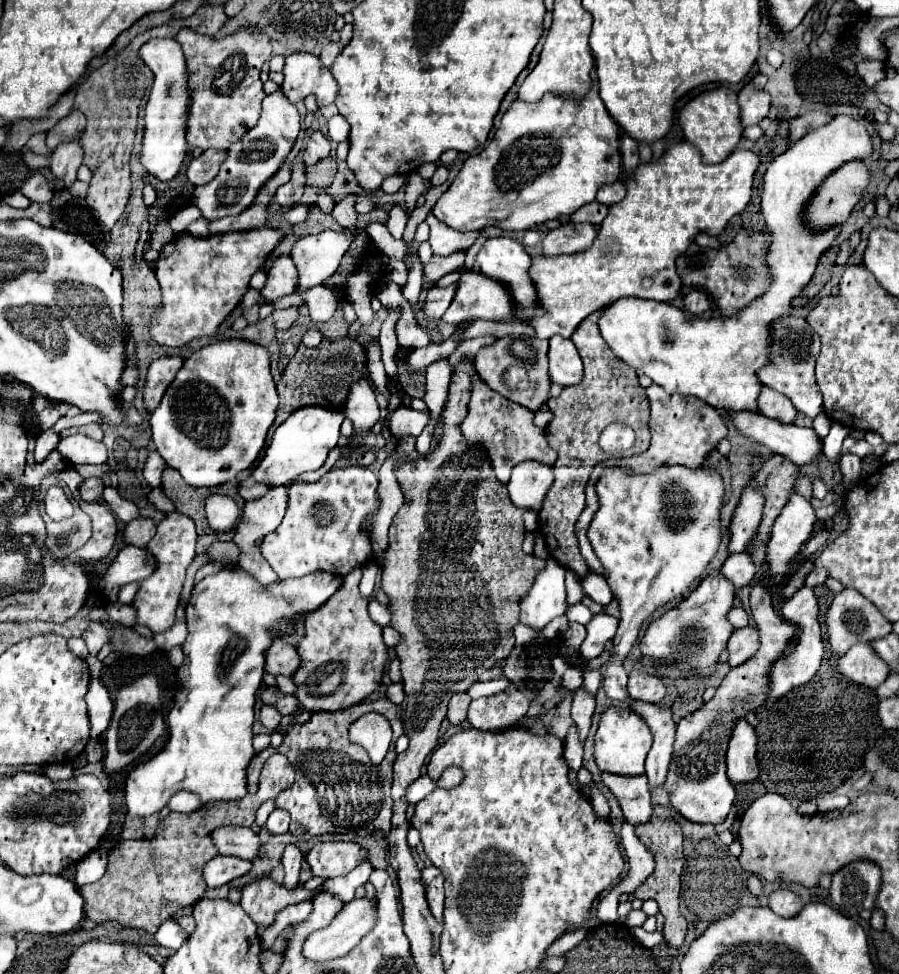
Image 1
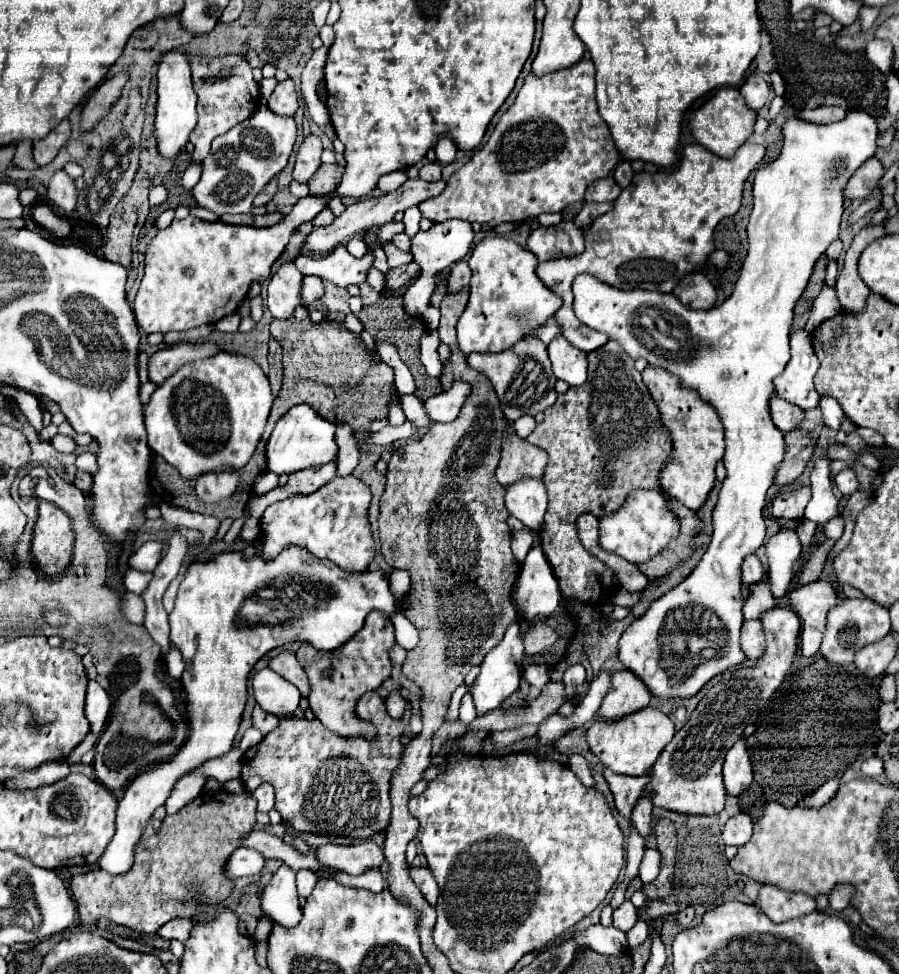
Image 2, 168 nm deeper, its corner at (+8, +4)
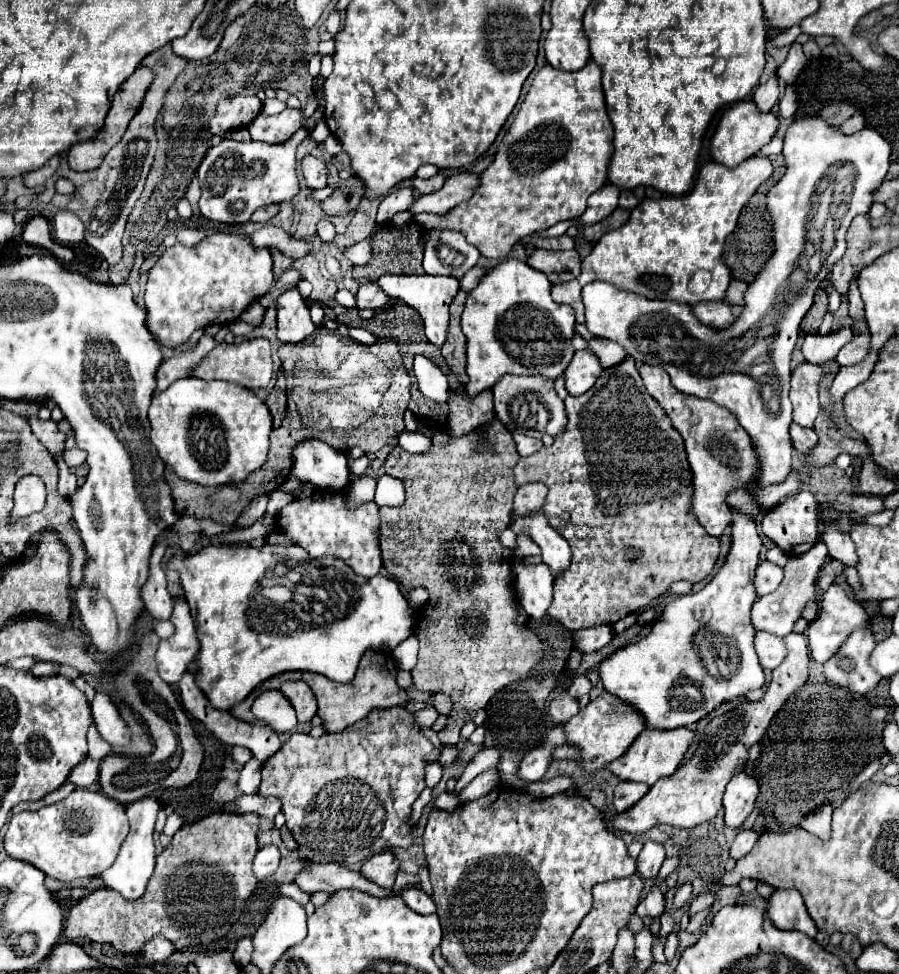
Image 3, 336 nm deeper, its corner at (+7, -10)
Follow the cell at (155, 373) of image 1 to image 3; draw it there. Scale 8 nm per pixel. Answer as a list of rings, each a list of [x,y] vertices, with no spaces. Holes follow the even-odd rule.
[[[265,337],[247,339],[239,345],[235,343],[221,343],[217,345],[195,369],[193,373],[199,379],[213,381],[213,379],[225,379],[231,383],[239,383],[245,389],[265,389],[273,377],[273,361],[271,361],[271,343]]]

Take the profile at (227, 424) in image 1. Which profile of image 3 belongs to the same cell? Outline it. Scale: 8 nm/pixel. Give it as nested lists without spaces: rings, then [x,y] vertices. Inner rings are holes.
[[[187,377],[171,383],[163,393],[153,395],[149,407],[151,421],[151,441],[159,451],[159,457],[173,467],[173,471],[199,485],[229,485],[241,483],[249,473],[253,473],[265,459],[269,449],[269,433],[273,429],[271,413],[267,405],[255,397],[253,391],[227,381],[203,381],[197,377]]]

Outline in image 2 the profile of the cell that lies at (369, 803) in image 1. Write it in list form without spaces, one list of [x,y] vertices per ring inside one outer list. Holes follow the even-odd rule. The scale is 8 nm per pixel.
[[[378,691],[364,693],[356,705],[356,713],[376,725],[380,747],[372,747],[372,743],[362,739],[342,739],[318,719],[282,717],[272,733],[244,753],[242,783],[248,791],[254,791],[260,783],[270,783],[276,789],[276,809],[282,821],[296,831],[356,839],[370,839],[384,831],[390,819],[390,777],[404,749],[398,741],[404,725],[386,713],[384,699]]]

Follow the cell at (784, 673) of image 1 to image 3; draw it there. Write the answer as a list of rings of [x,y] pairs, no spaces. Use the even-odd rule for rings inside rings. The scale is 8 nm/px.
[[[831,585],[823,597],[821,597],[821,615],[809,623],[809,629],[807,629],[807,639],[809,639],[809,649],[811,649],[811,657],[819,663],[825,663],[827,659],[831,659],[839,647],[847,641],[847,637],[851,635],[851,631],[855,629],[869,629],[871,625],[871,617],[869,613],[865,611],[865,607],[855,599],[851,597],[843,587],[839,585]]]

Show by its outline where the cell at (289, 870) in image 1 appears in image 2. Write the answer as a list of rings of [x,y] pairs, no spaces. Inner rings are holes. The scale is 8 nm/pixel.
[[[280,865],[262,893],[264,915],[284,927],[294,927],[302,919],[294,875],[296,873],[288,865]]]

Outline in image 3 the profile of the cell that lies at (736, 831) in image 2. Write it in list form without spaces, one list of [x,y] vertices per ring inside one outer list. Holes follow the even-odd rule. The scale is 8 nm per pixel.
[[[739,831],[737,833],[737,837],[735,837],[735,841],[733,841],[733,845],[731,845],[731,857],[737,861],[737,859],[741,859],[741,857],[745,857],[751,849],[753,849],[753,845],[757,843],[757,839],[759,839],[759,833],[757,831]]]

